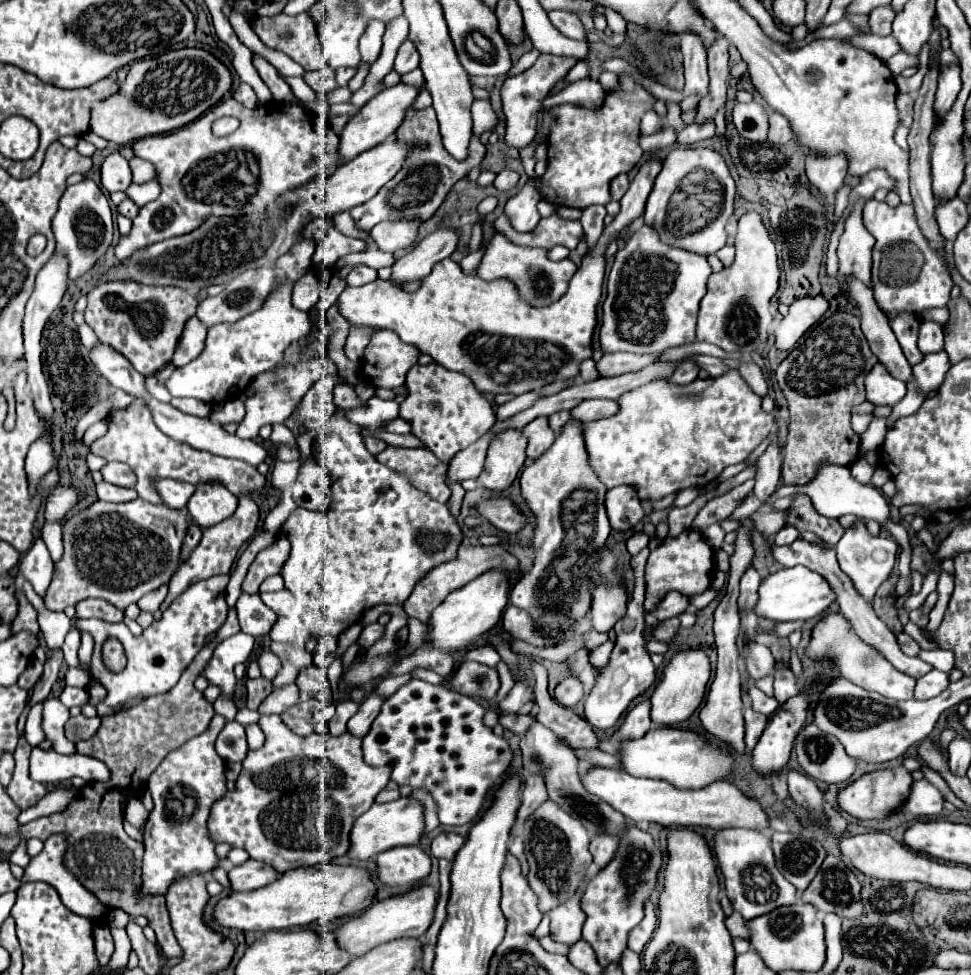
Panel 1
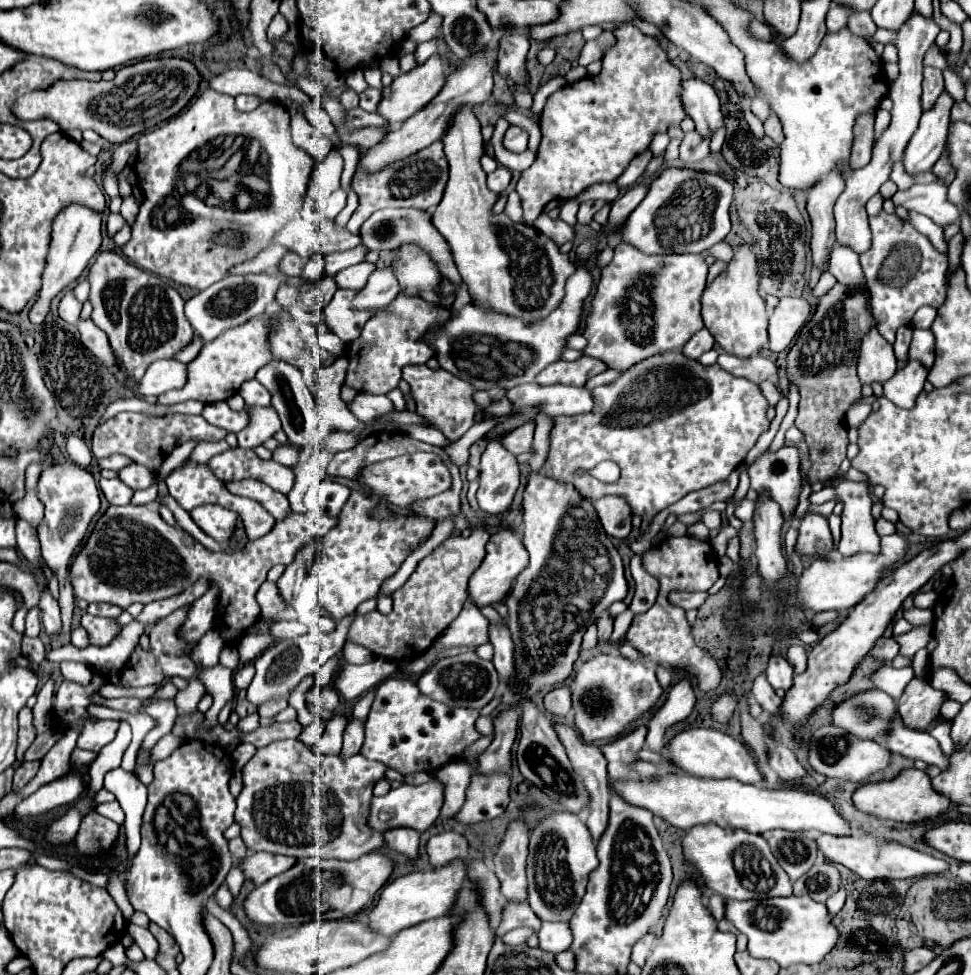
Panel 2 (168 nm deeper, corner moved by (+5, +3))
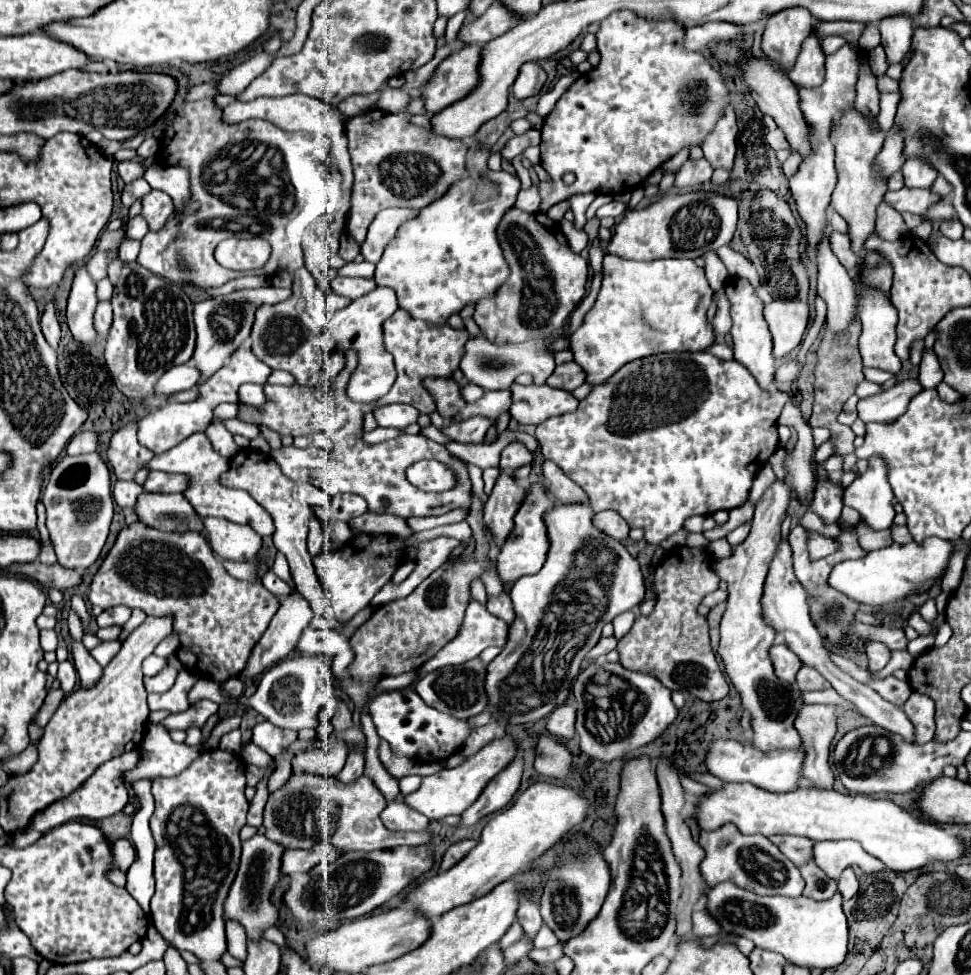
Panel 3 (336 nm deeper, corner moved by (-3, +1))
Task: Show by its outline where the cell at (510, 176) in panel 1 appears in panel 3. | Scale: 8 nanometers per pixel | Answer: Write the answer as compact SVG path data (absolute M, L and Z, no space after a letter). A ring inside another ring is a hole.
M505 170L491 172L491 180L497 184L497 194L491 200L475 202L467 182L463 180L455 184L445 196L435 200L431 206L419 210L413 220L405 222L399 228L397 236L385 248L383 258L379 260L375 270L375 282L379 286L393 288L399 298L399 306L405 308L415 318L443 324L453 312L459 312L467 302L477 302L479 298L495 296L495 290L507 280L509 268L499 248L495 230L501 216L515 204L521 182L515 174L509 174Z

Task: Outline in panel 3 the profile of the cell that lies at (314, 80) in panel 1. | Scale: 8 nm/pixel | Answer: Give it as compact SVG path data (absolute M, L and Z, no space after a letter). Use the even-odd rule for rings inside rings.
M369 110L359 116L345 120L345 134L349 140L349 154L353 164L353 200L347 220L347 230L351 236L361 244L367 236L367 228L373 222L375 214L385 208L413 208L421 210L423 206L429 206L435 198L445 196L445 192L463 178L465 174L465 154L467 146L461 140L449 140L443 136L429 136L431 132L419 126L411 126L405 122L407 114L389 114L383 110Z

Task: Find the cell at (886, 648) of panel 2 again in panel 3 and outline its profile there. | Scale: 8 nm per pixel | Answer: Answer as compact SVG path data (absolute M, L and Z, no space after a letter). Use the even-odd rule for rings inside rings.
M867 642L865 652L869 656L869 670L881 670L891 660L891 650L883 642Z

